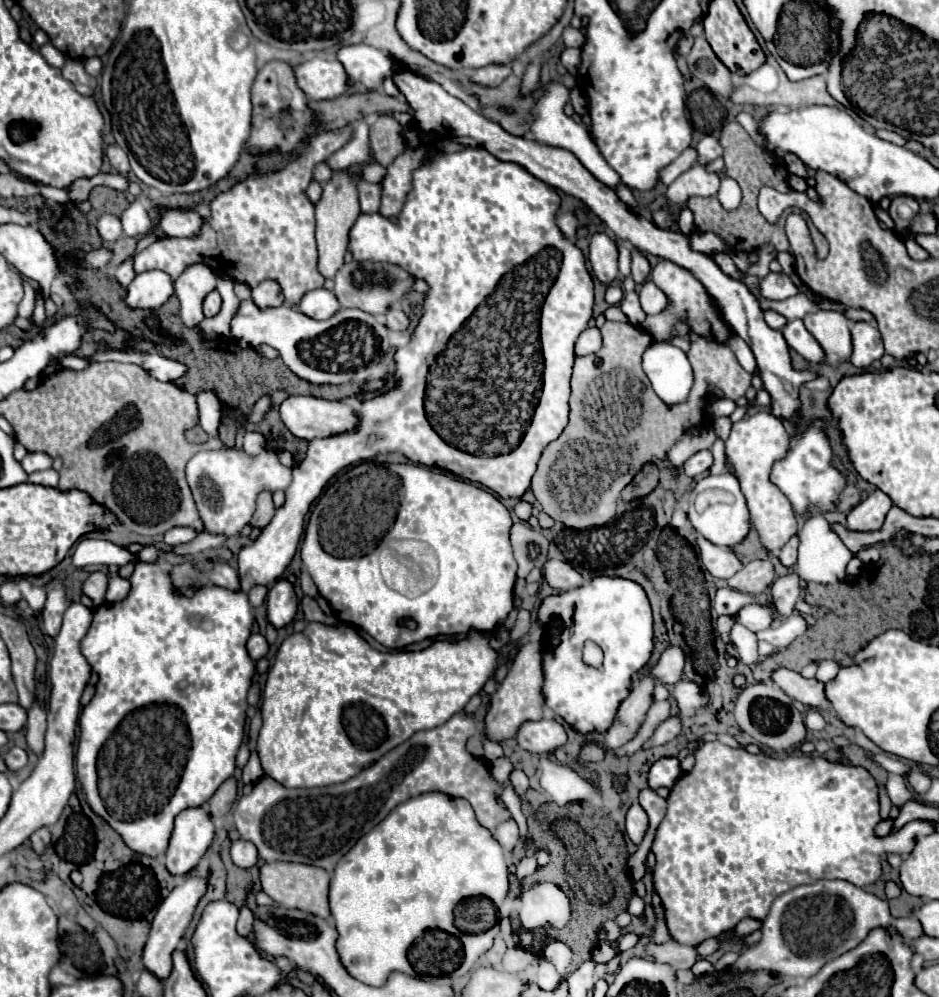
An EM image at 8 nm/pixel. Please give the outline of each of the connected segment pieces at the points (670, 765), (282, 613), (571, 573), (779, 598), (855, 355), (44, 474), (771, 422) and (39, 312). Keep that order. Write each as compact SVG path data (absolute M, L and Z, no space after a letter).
M662 758L650 768L648 784L652 790L656 790L660 786L672 788L672 784L676 782L676 778L680 774L682 774L682 770L680 770L680 762L676 758Z
M278 580L270 590L266 598L266 608L268 608L268 622L274 628L284 628L288 626L298 610L298 598L294 594L294 588L286 580Z
M548 560L542 568L546 582L556 590L572 590L584 584L582 574L568 562L562 560Z
M794 572L776 578L774 584L770 586L770 594L778 606L778 612L784 616L790 616L794 612L794 604L800 596L800 586L798 586L798 576Z
M852 322L850 324L852 332L852 356L850 362L858 368L868 368L874 360L882 358L884 346L880 340L880 332L874 324L868 322Z
M50 468L50 470L42 470L42 472L34 472L34 474L30 474L30 476L28 476L28 482L56 488L56 486L58 486L58 478L60 478L60 474L58 474L54 468Z
M766 410L756 412L750 420L740 420L732 424L730 438L726 440L728 466L740 480L740 488L746 498L752 524L760 534L760 542L772 552L780 550L798 532L794 510L788 498L782 494L782 490L778 490L778 486L770 482L770 470L774 462L782 458L782 454L786 454L786 450L790 450L788 430L780 420L774 420L774 416Z
M40 292L40 298L37 299L35 309L32 315L33 322L42 329L45 325L46 313L45 313L45 301L43 298L43 292Z

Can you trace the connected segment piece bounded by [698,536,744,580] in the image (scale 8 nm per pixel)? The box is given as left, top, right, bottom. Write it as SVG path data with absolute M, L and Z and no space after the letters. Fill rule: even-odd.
M698 536L698 548L700 548L700 560L704 562L706 570L720 580L728 580L732 578L736 572L740 572L744 568L744 564L740 562L740 558L722 546L714 546L710 540Z

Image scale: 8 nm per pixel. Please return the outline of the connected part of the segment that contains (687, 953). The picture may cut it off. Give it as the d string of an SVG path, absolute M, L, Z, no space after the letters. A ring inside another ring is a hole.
M672 938L664 944L656 944L656 942L648 942L644 946L646 954L654 960L654 962L662 962L668 966L674 966L676 970L688 970L692 968L692 964L696 962L698 954L692 946L678 946L678 942L674 942Z

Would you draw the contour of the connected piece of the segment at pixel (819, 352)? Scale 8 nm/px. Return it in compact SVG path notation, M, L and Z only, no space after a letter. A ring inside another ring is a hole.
M792 320L782 330L786 342L790 348L794 348L802 358L806 358L812 364L826 364L826 354L822 346L816 342L816 338L804 328L802 320Z

